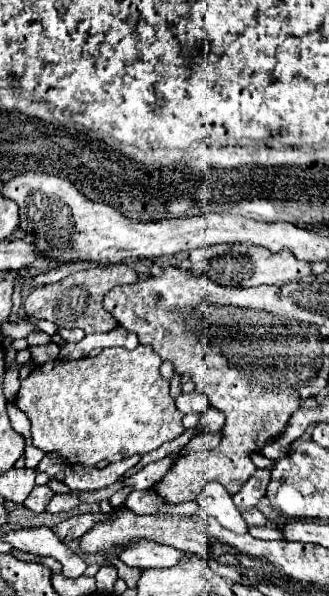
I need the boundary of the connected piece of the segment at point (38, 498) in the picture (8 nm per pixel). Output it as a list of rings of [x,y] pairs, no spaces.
[[[35,486],[23,504],[25,504],[25,508],[29,508],[31,512],[41,514],[41,512],[47,510],[47,504],[49,504],[51,496],[53,496],[53,490],[51,490],[49,486]]]

